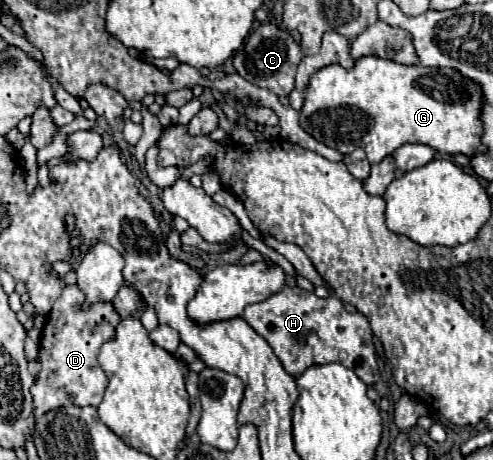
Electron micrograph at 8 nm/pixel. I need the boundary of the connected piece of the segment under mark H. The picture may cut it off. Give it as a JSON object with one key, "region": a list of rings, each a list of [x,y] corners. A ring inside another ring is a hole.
{"region":[[[285,286],[279,294],[273,294],[265,302],[247,306],[243,318],[259,336],[269,342],[283,368],[291,376],[303,374],[311,364],[339,362],[351,368],[365,384],[373,384],[379,378],[373,332],[367,318],[359,312],[347,312],[337,296],[317,298],[313,292],[307,292],[299,286]]]}

